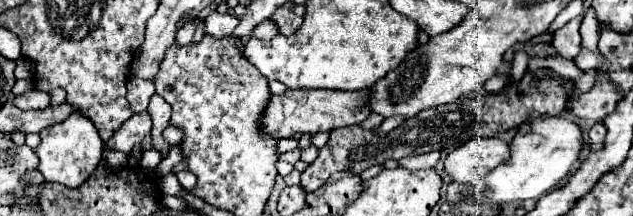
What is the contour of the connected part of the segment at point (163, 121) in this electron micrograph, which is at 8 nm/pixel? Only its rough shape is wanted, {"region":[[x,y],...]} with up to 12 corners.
{"region":[[158,93],[150,97],[152,147],[166,145],[162,131],[168,127],[172,107]]}

